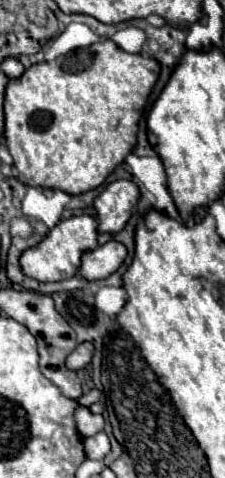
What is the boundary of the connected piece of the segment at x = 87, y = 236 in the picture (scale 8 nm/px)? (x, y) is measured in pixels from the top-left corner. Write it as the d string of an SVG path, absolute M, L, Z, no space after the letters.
M74 215L70 219L60 221L54 229L50 229L46 233L46 237L36 247L30 247L20 255L22 273L36 281L64 281L64 279L74 277L78 273L82 253L90 251L98 245L96 227L98 227L98 223L90 215Z

